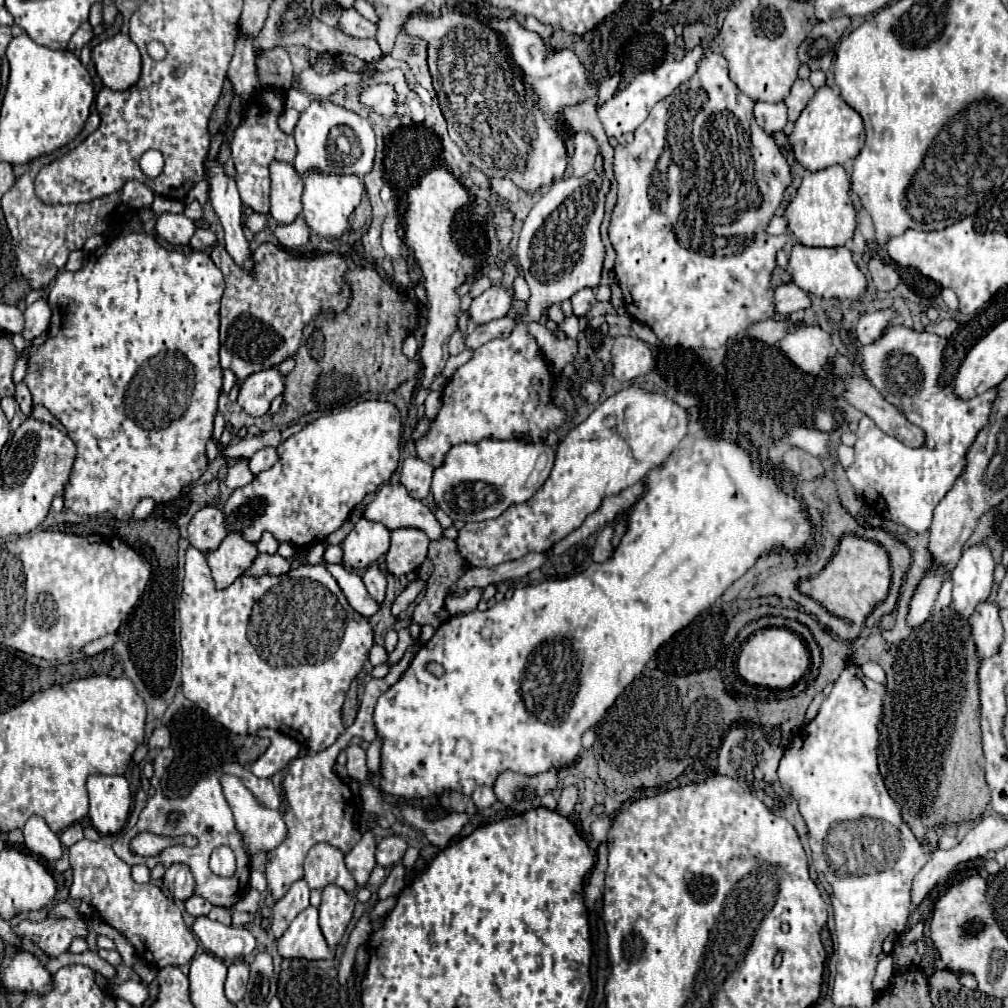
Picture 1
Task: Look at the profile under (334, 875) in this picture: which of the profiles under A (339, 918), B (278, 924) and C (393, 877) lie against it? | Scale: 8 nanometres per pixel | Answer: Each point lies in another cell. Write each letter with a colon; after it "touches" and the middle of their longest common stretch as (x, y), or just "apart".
A: touches (338, 886)
B: touches (306, 883)
C: apart

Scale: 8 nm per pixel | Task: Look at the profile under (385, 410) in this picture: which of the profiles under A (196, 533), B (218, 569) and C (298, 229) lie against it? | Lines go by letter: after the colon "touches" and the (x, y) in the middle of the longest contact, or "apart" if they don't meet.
A: touches (224, 521)
B: touches (243, 537)
C: apart

